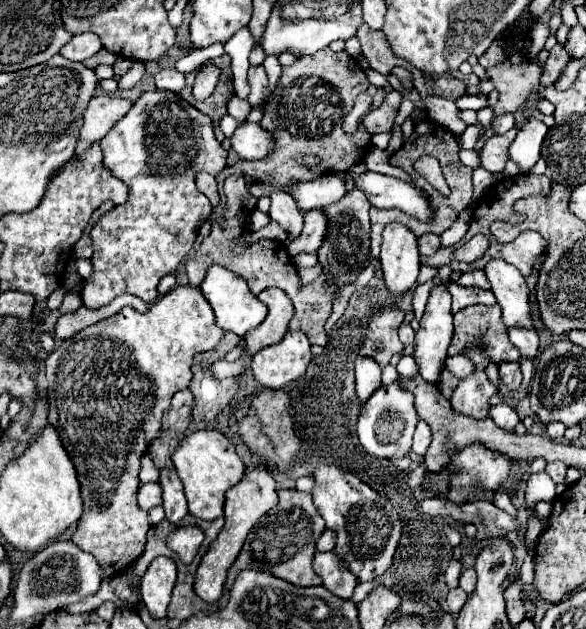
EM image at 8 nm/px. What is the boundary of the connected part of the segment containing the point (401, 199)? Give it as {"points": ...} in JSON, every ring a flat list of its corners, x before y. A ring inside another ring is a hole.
{"points":[[377,172,355,174,353,182,355,188,367,194,367,198,375,208,397,208,421,222,433,220,427,198,409,182]]}

